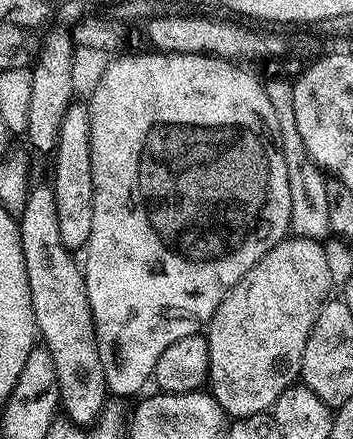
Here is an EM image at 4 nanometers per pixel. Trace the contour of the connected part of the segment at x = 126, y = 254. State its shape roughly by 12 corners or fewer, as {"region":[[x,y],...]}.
{"region":[[123,54],[81,267],[112,397],[291,232],[264,81]]}

